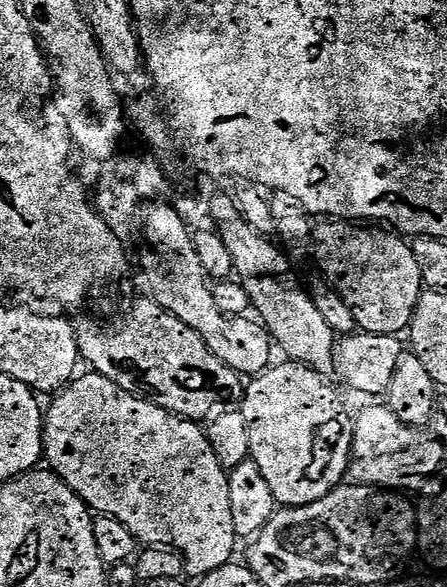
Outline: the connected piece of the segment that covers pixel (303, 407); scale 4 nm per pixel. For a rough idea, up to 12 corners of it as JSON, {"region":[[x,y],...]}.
{"region":[[299,361],[245,386],[240,412],[279,506],[316,503],[306,477],[347,402]]}

